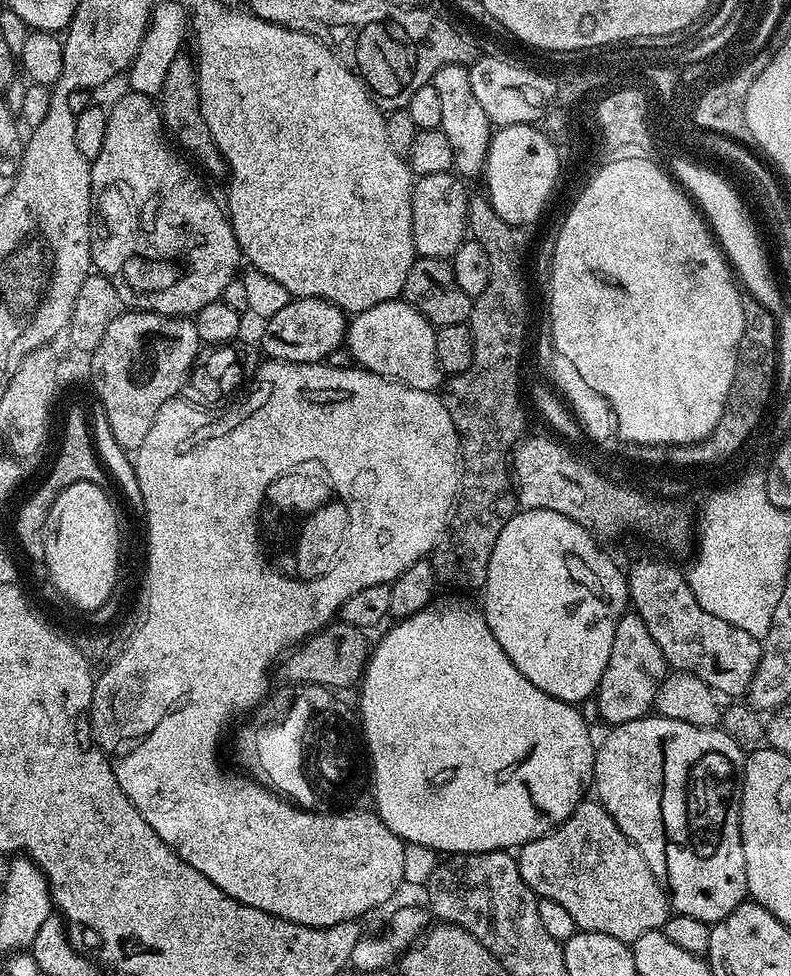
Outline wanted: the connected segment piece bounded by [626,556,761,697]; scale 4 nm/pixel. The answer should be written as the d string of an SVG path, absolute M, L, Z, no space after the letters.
M644 556L627 569L626 596L631 611L646 622L650 638L658 642L669 669L702 678L721 697L743 697L747 693L758 670L761 641L746 630L738 630L738 626L730 626L730 622L722 622L722 618L714 618L714 614L706 614L698 606L683 571L664 560Z

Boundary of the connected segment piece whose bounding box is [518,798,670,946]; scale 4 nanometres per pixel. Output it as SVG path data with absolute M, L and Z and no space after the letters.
M595 798L581 800L579 806L558 827L544 836L531 840L518 852L520 873L542 900L557 900L574 918L577 929L581 932L597 932L610 934L610 938L618 938L627 945L647 932L659 932L663 929L670 915L670 897L665 885L654 878L650 866L646 866L646 858L622 834L622 830L614 822L604 805Z

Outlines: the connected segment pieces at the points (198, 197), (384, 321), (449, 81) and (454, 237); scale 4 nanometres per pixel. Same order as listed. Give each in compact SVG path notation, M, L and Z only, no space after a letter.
M131 90L125 92L113 108L107 109L106 139L102 141L98 158L90 161L92 267L110 280L119 299L128 300L129 307L146 304L146 298L150 300L146 288L152 288L156 290L152 298L152 306L156 304L154 314L192 318L202 306L210 306L210 302L220 299L222 290L237 279L242 265L240 247L221 201L219 204L204 189L203 182L180 161L181 153L166 135L157 101Z
M397 298L391 300L390 302L378 302L378 306L370 306L370 310L362 310L361 312L355 313L349 319L348 322L348 335L346 337L346 349L348 351L349 357L359 367L365 368L367 372L372 372L375 376L383 376L389 380L396 380L399 384L405 384L410 386L414 390L426 390L427 392L436 392L437 389L441 387L442 384L442 373L440 367L438 366L438 353L434 350L434 342L436 341L436 328L430 323L425 316L418 310L414 310L414 306L410 306L407 300L403 298Z
M462 64L442 66L442 70L434 74L431 83L439 95L442 109L442 122L439 127L446 134L446 138L450 138L450 150L454 150L452 162L455 171L464 178L479 177L484 171L494 125L488 119L486 110L482 110L482 104L478 102L478 98L474 98L474 90L470 90L468 68Z
M455 171L426 174L412 186L412 237L417 257L448 260L465 242L468 230L470 189Z

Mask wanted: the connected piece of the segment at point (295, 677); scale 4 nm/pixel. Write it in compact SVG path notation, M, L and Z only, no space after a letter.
M333 622L327 624L325 628L314 633L312 637L303 646L297 647L291 654L285 655L279 661L278 672L280 668L280 676L289 685L305 685L305 684L321 684L328 689L340 690L340 688L355 689L360 681L364 679L364 669L368 663L370 655L370 640L366 637L365 629L355 628L349 624Z

